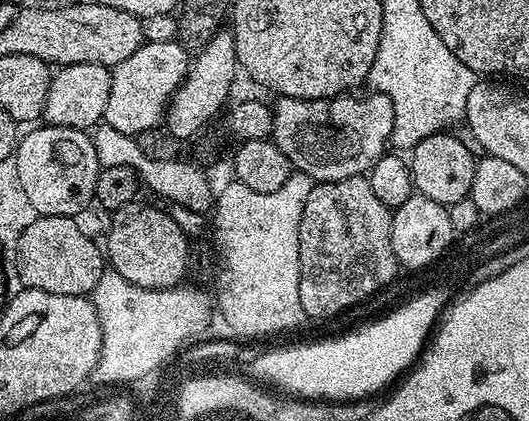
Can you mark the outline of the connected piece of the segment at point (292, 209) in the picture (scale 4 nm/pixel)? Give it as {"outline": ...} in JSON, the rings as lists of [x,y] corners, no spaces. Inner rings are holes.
{"outline":[[[291,172],[282,188],[276,192],[256,192],[244,183],[230,180],[221,191],[217,191],[212,203],[212,219],[218,231],[214,242],[218,245],[218,258],[222,267],[218,270],[217,306],[226,312],[226,318],[234,329],[245,334],[248,340],[266,338],[269,334],[282,334],[294,330],[304,322],[300,304],[300,216],[304,212],[304,200],[315,186],[314,179],[306,174]]]}

